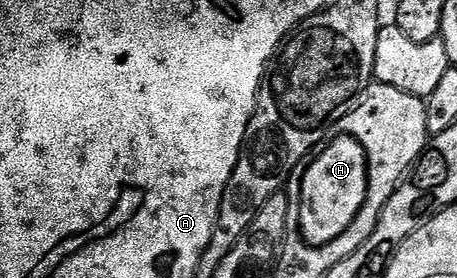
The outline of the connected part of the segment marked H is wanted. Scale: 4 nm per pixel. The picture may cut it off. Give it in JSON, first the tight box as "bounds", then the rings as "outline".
{"bounds":[300,134,367,246],"outline":[[[337,134],[333,136],[325,147],[313,158],[301,183],[300,231],[306,244],[323,246],[324,243],[336,239],[343,234],[345,227],[358,217],[359,209],[367,197],[367,155],[363,145],[352,136]]]}

